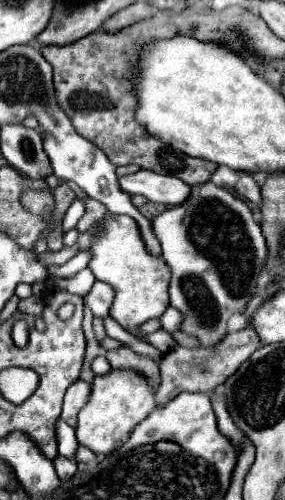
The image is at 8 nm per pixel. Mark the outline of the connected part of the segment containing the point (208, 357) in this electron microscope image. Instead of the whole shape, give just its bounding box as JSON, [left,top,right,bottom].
[156,327,260,405]

